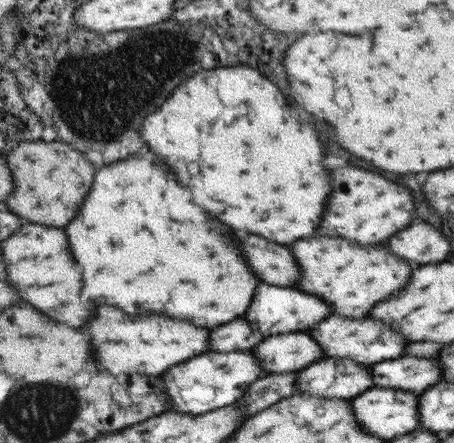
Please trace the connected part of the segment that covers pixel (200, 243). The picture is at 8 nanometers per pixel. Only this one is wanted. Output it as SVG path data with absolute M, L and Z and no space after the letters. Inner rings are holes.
M146 152L140 158L126 157L110 166L106 164L94 174L90 190L84 208L66 226L72 252L84 274L84 296L88 300L100 304L102 296L102 304L120 306L128 314L144 314L150 310L186 318L207 329L245 316L262 280L242 258L232 230L198 206L192 200L192 192L182 188L174 174L168 174L166 164L154 152Z

